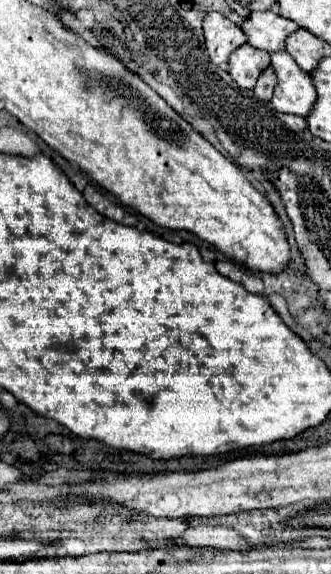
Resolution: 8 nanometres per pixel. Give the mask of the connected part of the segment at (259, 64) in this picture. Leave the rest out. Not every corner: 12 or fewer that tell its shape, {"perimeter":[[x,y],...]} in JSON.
{"perimeter":[[244,44],[228,60],[240,88],[252,88],[270,56]]}

